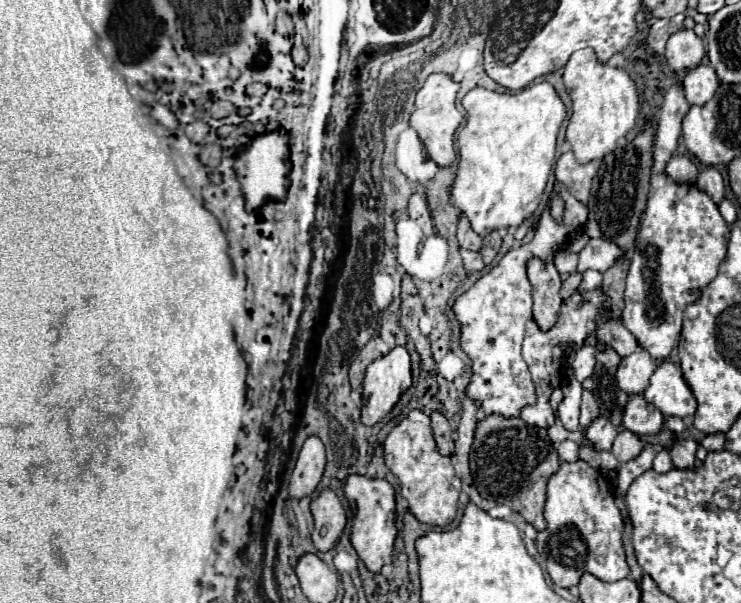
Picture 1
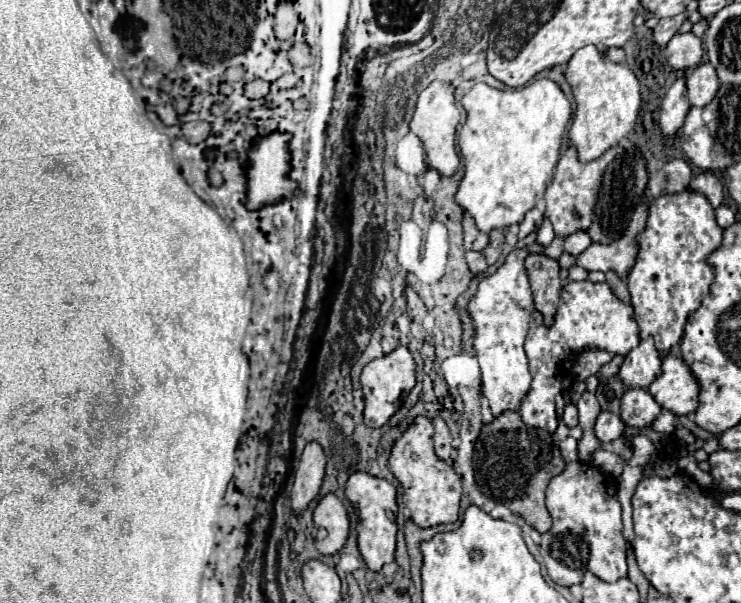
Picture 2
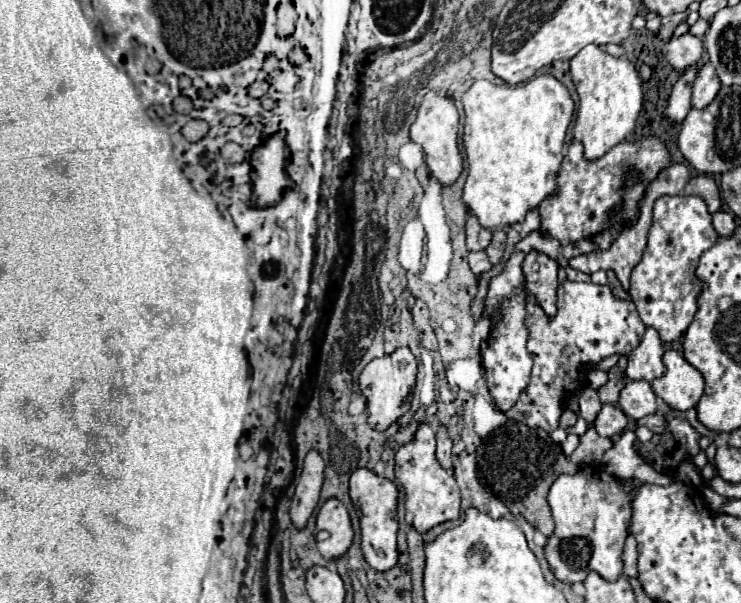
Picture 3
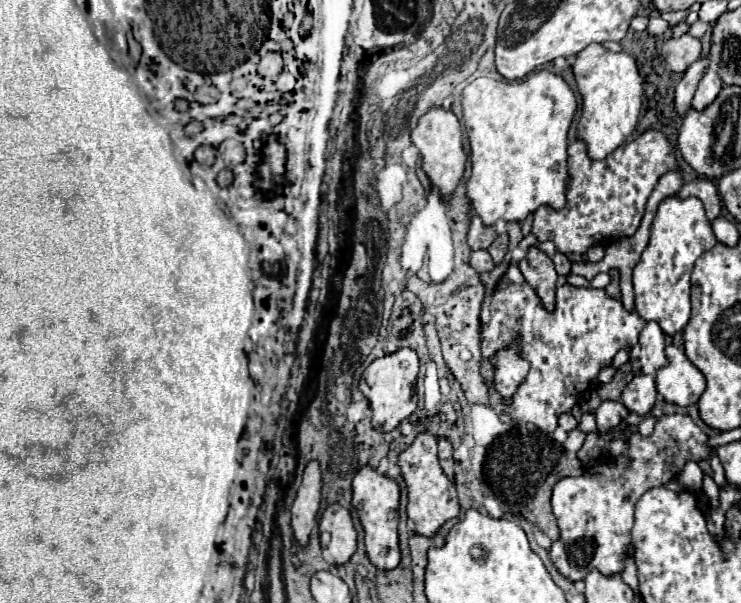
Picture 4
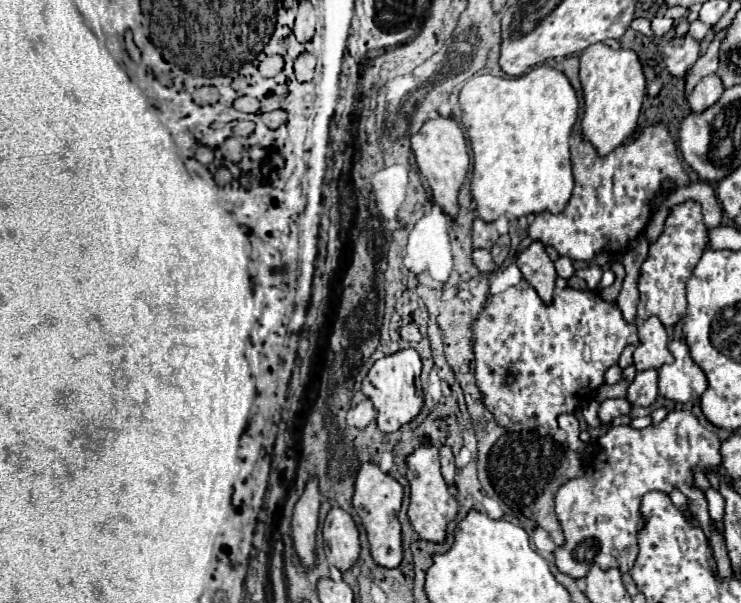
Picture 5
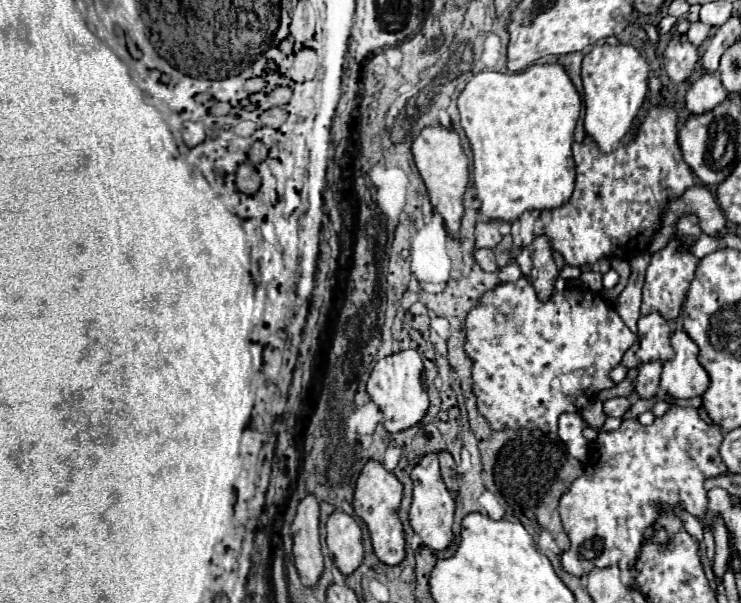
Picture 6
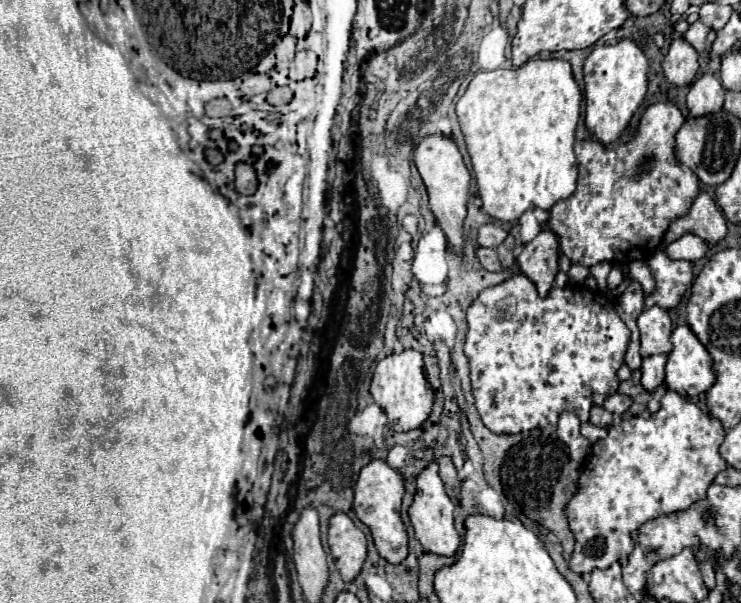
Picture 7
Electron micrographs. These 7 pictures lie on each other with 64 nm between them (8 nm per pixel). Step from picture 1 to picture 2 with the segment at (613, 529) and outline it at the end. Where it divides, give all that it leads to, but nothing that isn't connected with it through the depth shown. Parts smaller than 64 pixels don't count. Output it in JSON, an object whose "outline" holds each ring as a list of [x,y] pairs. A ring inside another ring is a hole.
{"outline":[[[566,464],[566,470],[548,484],[546,508],[552,516],[552,528],[542,534],[540,556],[556,584],[580,584],[588,570],[604,582],[616,582],[628,576],[622,508],[610,478],[594,474],[594,466],[590,464]]]}

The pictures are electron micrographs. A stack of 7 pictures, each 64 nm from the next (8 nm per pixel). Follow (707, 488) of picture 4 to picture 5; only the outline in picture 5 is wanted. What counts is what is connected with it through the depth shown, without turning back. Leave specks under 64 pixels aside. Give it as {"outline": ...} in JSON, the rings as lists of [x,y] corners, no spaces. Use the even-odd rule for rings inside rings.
{"outline":[[[708,488],[706,492],[706,500],[708,500],[708,508],[710,508],[710,518],[716,522],[716,526],[722,530],[724,528],[724,498],[722,498],[722,494],[716,490],[716,488]]]}

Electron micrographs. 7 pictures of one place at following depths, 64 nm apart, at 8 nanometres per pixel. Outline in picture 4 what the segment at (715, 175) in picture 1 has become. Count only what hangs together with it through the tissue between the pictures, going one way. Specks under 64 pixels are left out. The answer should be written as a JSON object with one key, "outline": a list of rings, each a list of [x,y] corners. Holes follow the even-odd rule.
{"outline":[[[696,178],[692,182],[686,182],[682,186],[682,190],[678,192],[678,198],[688,198],[688,196],[696,196],[696,198],[700,198],[704,202],[708,220],[714,220],[714,218],[720,216],[720,210],[722,210],[720,194],[718,194],[716,186],[708,178]]]}

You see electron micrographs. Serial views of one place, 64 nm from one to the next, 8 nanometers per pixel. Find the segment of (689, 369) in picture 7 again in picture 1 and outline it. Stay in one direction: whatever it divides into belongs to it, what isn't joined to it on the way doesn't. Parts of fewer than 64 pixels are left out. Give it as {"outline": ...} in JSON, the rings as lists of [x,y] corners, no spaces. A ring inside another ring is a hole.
{"outline":[[[664,360],[658,364],[650,378],[650,386],[642,392],[642,398],[658,408],[664,418],[686,418],[696,412],[696,400],[692,390],[682,378],[680,366]]]}

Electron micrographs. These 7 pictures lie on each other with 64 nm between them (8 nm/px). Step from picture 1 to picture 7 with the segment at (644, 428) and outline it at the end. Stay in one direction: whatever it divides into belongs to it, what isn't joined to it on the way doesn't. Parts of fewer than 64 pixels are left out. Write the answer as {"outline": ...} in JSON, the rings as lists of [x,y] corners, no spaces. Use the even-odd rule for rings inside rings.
{"outline":[[[650,356],[650,358],[644,358],[642,360],[642,388],[646,392],[654,392],[660,384],[664,384],[664,364],[666,364],[666,356]]]}

